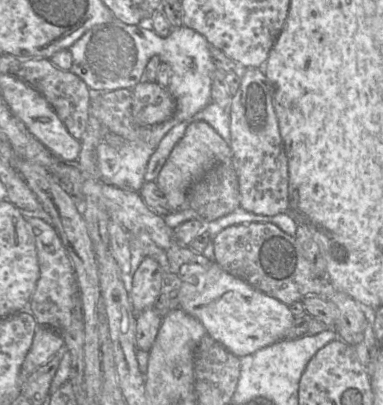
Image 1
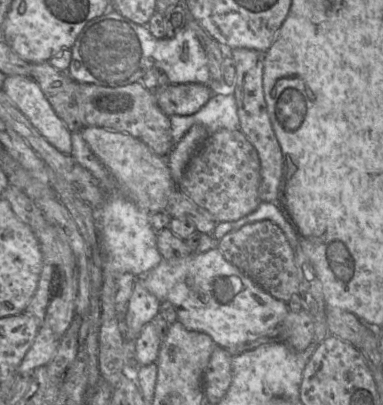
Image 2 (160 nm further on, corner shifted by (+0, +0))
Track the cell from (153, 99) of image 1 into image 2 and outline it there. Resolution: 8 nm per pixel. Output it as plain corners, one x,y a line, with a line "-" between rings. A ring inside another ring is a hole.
199,83
169,84
158,87
154,95
159,108
167,115
192,115
213,95
209,85

